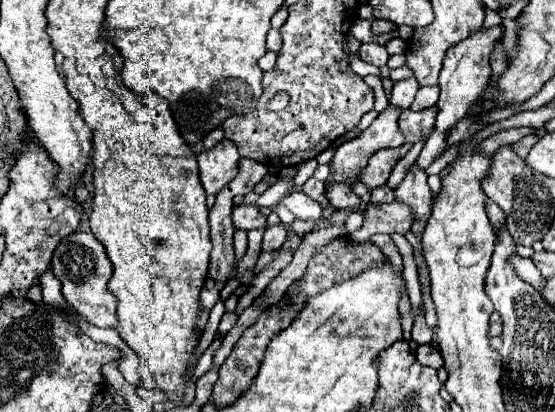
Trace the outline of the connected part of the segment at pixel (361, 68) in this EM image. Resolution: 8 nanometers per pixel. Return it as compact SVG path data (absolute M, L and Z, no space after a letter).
M348 40L344 42L344 52L350 56L350 68L360 75L364 77L368 74L378 74L378 68L376 66L372 66L372 64L366 64L366 62L362 62L354 52L350 52L350 46L348 46Z

